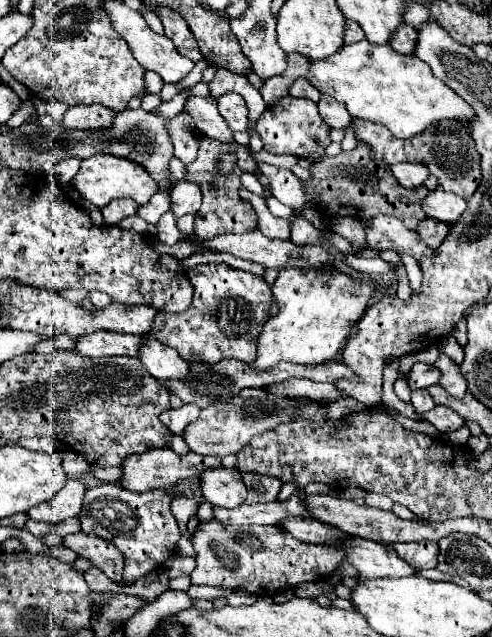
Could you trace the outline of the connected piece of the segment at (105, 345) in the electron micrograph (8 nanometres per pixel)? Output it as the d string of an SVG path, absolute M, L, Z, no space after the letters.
M95 332L83 338L77 338L73 352L83 356L137 356L139 346L147 336L133 334L111 334L111 332Z

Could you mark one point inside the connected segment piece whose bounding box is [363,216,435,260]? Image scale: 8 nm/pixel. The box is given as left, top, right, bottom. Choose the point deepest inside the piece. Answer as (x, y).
(384, 232)

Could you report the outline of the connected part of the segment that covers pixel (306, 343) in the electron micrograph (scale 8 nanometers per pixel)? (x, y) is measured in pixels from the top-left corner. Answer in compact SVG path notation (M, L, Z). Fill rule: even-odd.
M325 266L317 272L315 268L281 270L273 284L273 294L281 308L275 318L265 322L259 336L257 360L251 366L267 370L281 360L295 364L323 364L333 360L371 304L375 292L377 288L367 280L333 266Z

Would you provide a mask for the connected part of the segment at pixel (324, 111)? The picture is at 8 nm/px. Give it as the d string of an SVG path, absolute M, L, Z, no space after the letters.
M321 96L319 114L321 114L321 118L325 120L325 124L329 128L345 130L349 126L349 122L351 122L351 116L349 116L347 108L341 102L337 102L335 98L329 98L329 96Z

